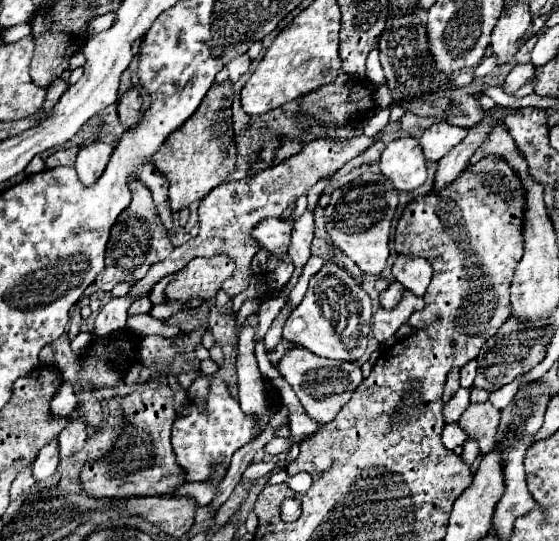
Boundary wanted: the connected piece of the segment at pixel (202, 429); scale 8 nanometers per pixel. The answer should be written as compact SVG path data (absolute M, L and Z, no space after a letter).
M213 378L204 408L190 402L172 424L172 446L178 464L186 474L186 482L206 482L216 466L228 468L232 454L248 444L256 430L256 420L240 410L240 404L230 396L228 384L220 378Z

